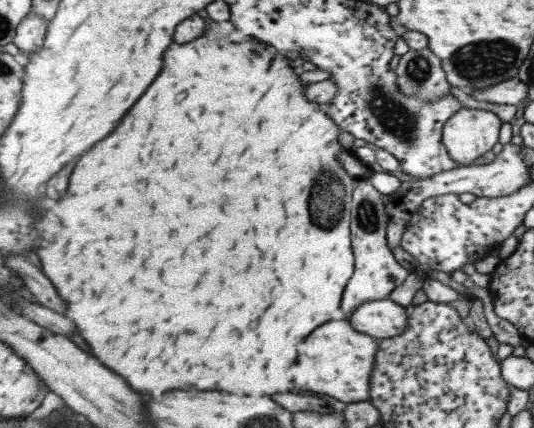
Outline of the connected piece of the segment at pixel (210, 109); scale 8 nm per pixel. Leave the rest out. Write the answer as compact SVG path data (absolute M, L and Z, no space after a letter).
M208 23L204 33L190 43L170 43L162 59L164 65L154 83L120 119L120 127L116 127L108 137L98 141L76 161L66 193L54 203L50 199L41 201L46 211L38 225L56 225L56 235L42 235L44 239L40 249L37 245L36 255L40 257L42 273L50 279L58 297L66 303L64 315L78 329L86 345L92 347L90 353L96 355L102 365L108 365L108 369L120 375L134 391L221 391L234 397L266 397L272 393L293 392L296 387L292 379L298 375L298 368L289 368L289 374L286 374L286 369L296 359L296 345L314 327L334 317L340 307L340 293L353 272L349 218L355 180L342 169L337 158L340 152L346 150L338 141L339 127L328 117L323 105L309 102L304 97L306 83L298 78L298 70L288 65L289 60L284 58L283 52L238 31L231 23Z

